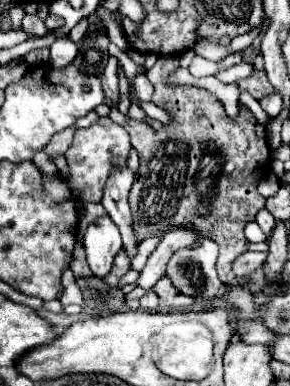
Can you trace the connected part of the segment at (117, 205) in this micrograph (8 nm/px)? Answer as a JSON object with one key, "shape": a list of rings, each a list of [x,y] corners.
{"shape":[[[117,169],[109,175],[109,181],[103,191],[103,201],[101,205],[107,209],[109,217],[113,223],[119,227],[121,237],[123,237],[123,247],[127,251],[127,257],[133,259],[139,249],[139,239],[133,229],[133,219],[131,219],[131,207],[129,207],[129,191],[133,185],[133,173],[125,169]]]}

